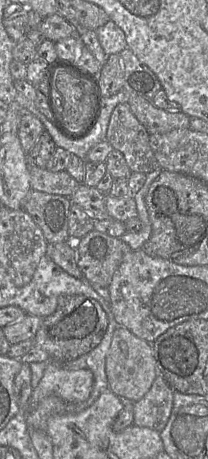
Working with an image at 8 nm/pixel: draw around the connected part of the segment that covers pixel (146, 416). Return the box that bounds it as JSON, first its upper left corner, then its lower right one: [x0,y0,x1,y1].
[133,375,173,432]

